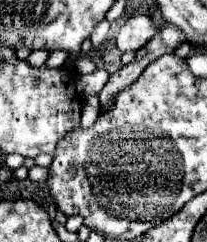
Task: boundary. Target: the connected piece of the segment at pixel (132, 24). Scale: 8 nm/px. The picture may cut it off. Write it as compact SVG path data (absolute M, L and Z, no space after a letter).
M133 16L129 18L119 34L117 34L117 48L121 52L129 52L129 50L139 50L143 48L153 36L157 34L157 26L153 24L153 20L149 16Z

